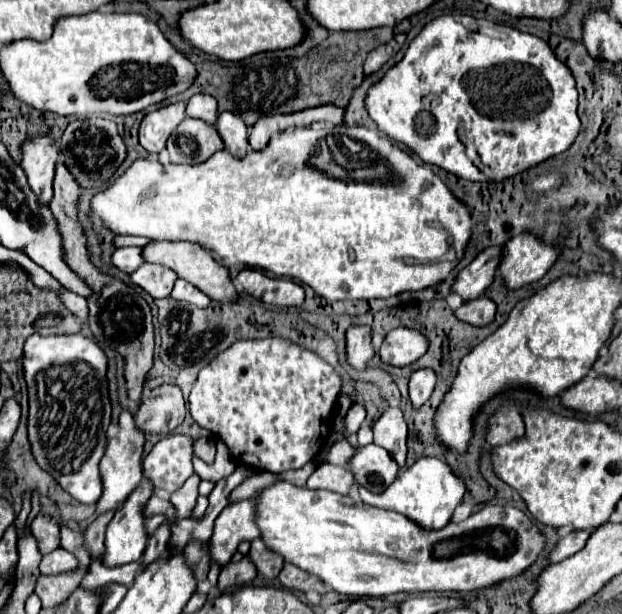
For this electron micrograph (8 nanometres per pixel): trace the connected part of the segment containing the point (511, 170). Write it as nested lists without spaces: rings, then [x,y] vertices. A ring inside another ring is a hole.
[[[467,14],[441,16],[433,22],[429,22],[419,32],[419,36],[409,44],[403,60],[399,64],[395,64],[383,76],[383,80],[369,90],[367,100],[365,100],[365,108],[367,108],[369,116],[377,122],[381,132],[385,132],[389,138],[409,146],[423,162],[439,166],[439,168],[455,174],[457,178],[465,178],[471,182],[501,182],[505,178],[511,178],[515,174],[525,172],[531,166],[545,162],[547,158],[559,156],[565,150],[569,150],[569,146],[575,142],[575,136],[581,128],[581,120],[577,116],[577,88],[575,88],[573,74],[561,60],[557,60],[557,56],[553,54],[549,44],[537,36],[523,34],[523,32],[509,28],[509,26],[497,26],[497,24],[491,24],[487,20],[477,20],[477,18],[467,16]],[[471,148],[477,152],[477,156],[471,156]]]

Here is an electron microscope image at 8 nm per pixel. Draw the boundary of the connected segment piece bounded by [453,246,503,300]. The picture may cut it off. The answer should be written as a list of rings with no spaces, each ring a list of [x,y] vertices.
[[[491,246],[485,248],[467,268],[463,268],[453,284],[453,290],[463,300],[479,298],[495,280],[495,272],[501,262],[501,248],[503,246]]]

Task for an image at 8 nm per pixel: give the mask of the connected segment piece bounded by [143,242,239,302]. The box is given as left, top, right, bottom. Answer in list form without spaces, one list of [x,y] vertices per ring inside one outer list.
[[[151,242],[149,246],[143,248],[143,256],[147,262],[169,266],[171,270],[177,272],[179,278],[193,282],[211,300],[229,300],[229,302],[239,300],[239,290],[237,290],[235,282],[231,280],[229,270],[225,266],[221,266],[219,262],[215,262],[213,256],[207,250],[203,250],[203,246],[199,246],[195,242]]]

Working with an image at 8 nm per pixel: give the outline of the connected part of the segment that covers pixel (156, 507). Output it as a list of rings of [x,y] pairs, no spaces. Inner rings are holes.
[[[153,496],[153,498],[147,502],[145,514],[147,514],[147,516],[153,516],[153,514],[165,514],[167,520],[173,520],[173,518],[175,518],[175,508],[173,508],[173,504],[171,504],[169,500],[163,500],[163,498]]]

